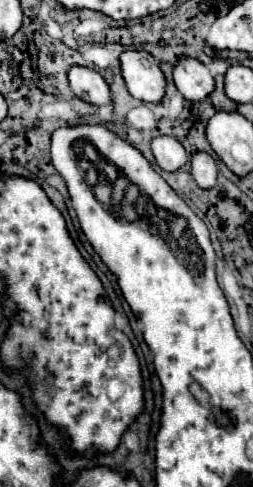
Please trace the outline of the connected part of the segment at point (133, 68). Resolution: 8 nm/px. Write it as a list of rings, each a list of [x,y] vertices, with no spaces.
[[[130,50],[120,56],[120,64],[128,92],[136,100],[150,104],[162,102],[166,94],[166,78],[150,54]]]

